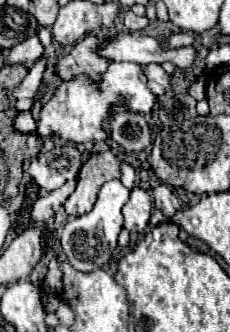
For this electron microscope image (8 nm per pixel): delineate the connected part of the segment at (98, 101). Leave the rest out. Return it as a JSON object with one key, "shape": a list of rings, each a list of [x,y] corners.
{"shape":[[[111,63],[101,83],[95,85],[87,77],[75,77],[73,81],[63,81],[57,93],[43,105],[41,119],[37,121],[37,135],[57,135],[71,143],[103,141],[105,131],[101,129],[103,119],[109,113],[111,103],[125,103],[130,111],[150,113],[157,97],[149,91],[145,79],[145,67],[137,63]]]}

